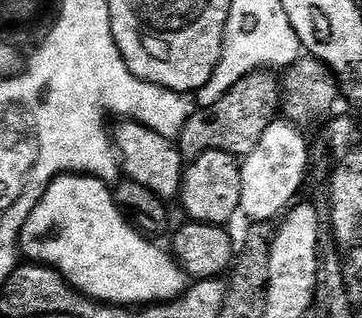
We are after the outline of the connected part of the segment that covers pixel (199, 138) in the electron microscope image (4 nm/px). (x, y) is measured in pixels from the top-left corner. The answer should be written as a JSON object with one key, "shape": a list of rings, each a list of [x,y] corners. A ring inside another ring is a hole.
{"shape":[[[272,69],[254,70],[253,73],[239,80],[221,100],[211,107],[198,108],[183,124],[183,132],[179,139],[181,157],[192,160],[203,156],[208,150],[218,150],[244,156],[252,152],[255,144],[259,144],[259,136],[267,132],[267,128],[278,117],[282,109],[281,84]]]}

